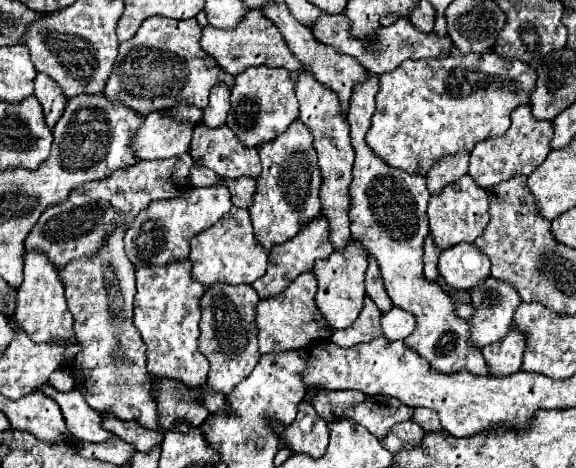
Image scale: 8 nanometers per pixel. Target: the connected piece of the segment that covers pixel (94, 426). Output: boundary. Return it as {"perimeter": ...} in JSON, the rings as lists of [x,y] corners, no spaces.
{"perimeter":[[[50,385],[40,387],[46,395],[52,395],[54,401],[60,405],[64,421],[68,431],[72,431],[76,437],[84,439],[84,441],[108,441],[110,437],[114,437],[114,433],[110,433],[108,429],[102,427],[102,417],[84,401],[84,397],[80,397],[80,391],[72,389],[68,393],[56,391]]]}

